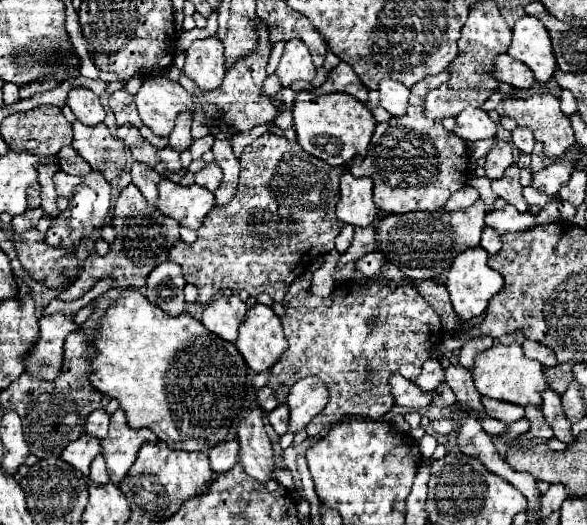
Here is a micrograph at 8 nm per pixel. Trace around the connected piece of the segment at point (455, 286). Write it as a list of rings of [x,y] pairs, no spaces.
[[[472,247],[466,249],[458,255],[458,259],[452,263],[450,271],[448,271],[448,293],[450,293],[450,301],[454,311],[458,313],[458,317],[462,321],[468,321],[472,317],[478,317],[484,313],[488,301],[492,299],[494,293],[498,293],[504,287],[504,279],[498,271],[494,271],[492,267],[488,267],[486,263],[486,251],[482,247]]]

